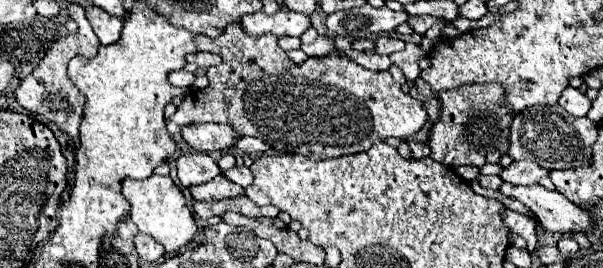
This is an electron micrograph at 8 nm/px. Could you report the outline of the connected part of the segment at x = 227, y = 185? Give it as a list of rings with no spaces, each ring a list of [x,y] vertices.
[[[215,176],[207,184],[199,184],[195,188],[189,188],[193,200],[225,200],[225,198],[235,198],[243,196],[244,188],[239,188],[237,184],[231,184],[225,176]]]

